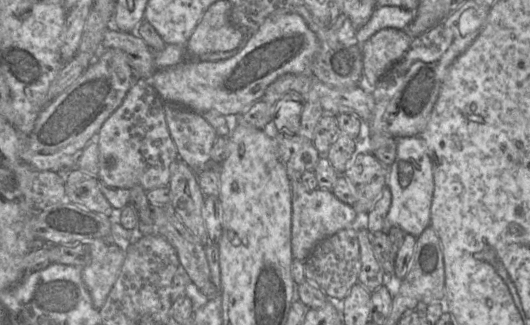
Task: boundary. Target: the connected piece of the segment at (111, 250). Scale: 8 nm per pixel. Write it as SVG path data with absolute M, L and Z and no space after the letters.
M109 244L82 268L82 280L96 309L105 303L120 274L125 256L126 253L119 246Z

